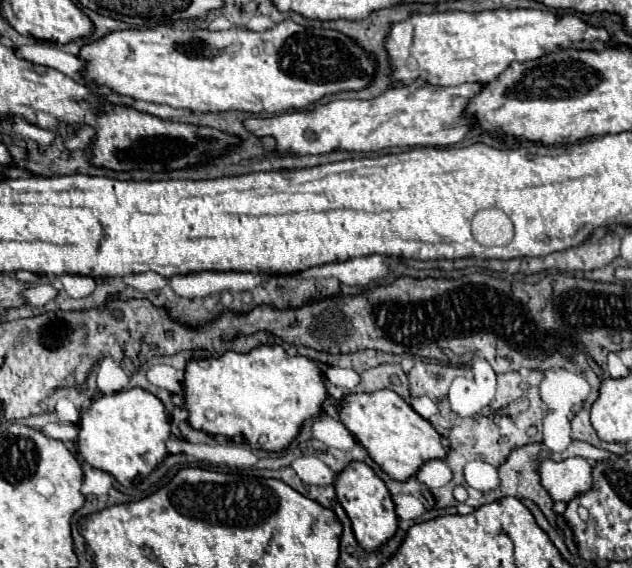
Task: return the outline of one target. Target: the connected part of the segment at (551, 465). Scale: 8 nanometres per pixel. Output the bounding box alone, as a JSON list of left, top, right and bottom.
[539,457,593,501]

